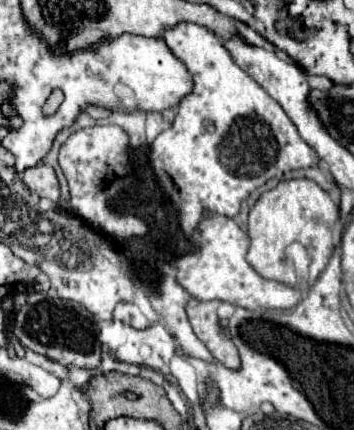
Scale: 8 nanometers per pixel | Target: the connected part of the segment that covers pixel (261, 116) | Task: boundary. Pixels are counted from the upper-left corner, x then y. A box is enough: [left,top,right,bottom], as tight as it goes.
[151,21,317,237]

